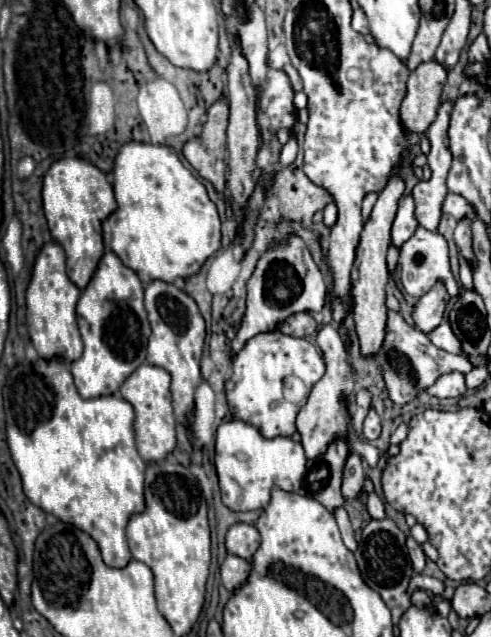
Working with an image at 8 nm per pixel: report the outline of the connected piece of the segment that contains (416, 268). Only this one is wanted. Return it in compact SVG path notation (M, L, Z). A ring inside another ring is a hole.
M417 228L417 232L401 246L401 256L399 256L399 266L401 266L401 280L405 290L411 296L423 296L427 290L431 290L431 286L437 280L443 280L447 286L447 294L449 296L457 296L459 294L459 286L451 274L449 268L449 254L447 254L447 242L439 232L429 232L425 228Z

